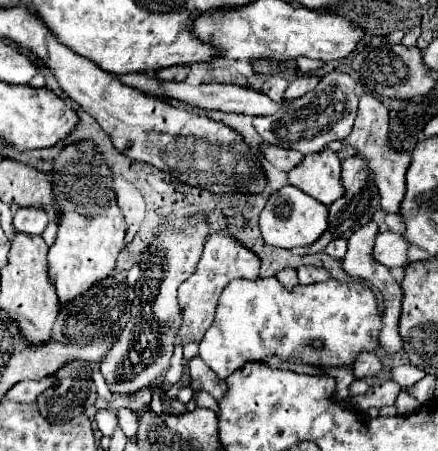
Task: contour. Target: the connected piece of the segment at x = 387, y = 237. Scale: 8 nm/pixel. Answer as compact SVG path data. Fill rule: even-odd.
M386 231L376 237L372 255L376 261L384 263L386 267L402 267L408 263L406 249L408 249L408 243L404 241L402 233Z

